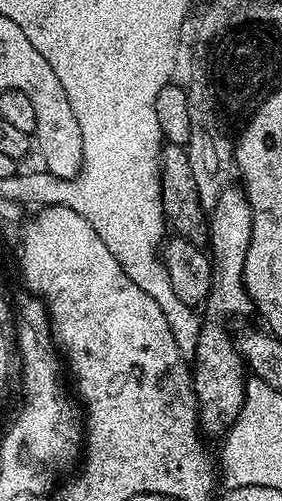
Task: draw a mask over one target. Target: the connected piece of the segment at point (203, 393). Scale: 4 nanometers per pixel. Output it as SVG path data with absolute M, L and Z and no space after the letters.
M225 186L215 206L210 209L208 221L208 241L212 264L212 284L206 300L208 315L200 325L198 345L194 362L191 364L192 388L196 390L198 423L203 434L223 436L231 427L244 404L246 364L240 356L240 348L231 335L216 319L244 319L253 314L252 298L246 289L244 270L246 269L246 249L250 249L250 233L254 217L250 201L239 186Z

